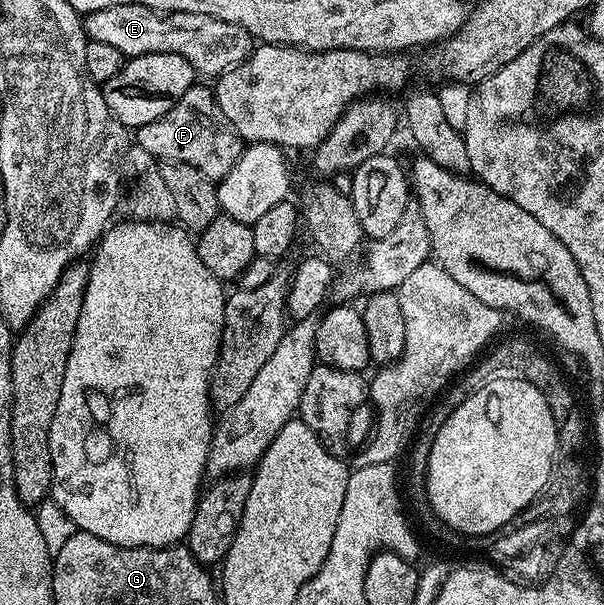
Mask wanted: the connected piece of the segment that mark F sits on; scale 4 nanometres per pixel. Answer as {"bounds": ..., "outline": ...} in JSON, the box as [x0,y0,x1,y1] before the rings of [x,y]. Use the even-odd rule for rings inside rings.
{"bounds":[133,82,245,182],"outline":[[[196,82],[171,109],[161,118],[141,126],[133,136],[134,143],[141,150],[149,150],[156,158],[180,160],[205,174],[205,178],[216,182],[223,180],[242,154],[245,144],[231,125],[219,117],[215,104],[215,93],[210,87],[202,88]]]}

